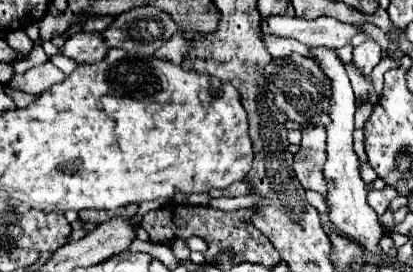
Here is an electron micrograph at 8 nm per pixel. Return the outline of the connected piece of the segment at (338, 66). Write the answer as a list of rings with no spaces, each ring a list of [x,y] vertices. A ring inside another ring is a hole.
[[[309,47],[311,57],[319,63],[321,71],[325,73],[325,77],[331,83],[331,109],[329,109],[329,119],[331,123],[325,125],[327,131],[327,161],[323,165],[323,175],[327,181],[327,205],[329,205],[329,221],[331,227],[345,237],[351,237],[353,241],[357,241],[361,247],[365,247],[367,251],[375,253],[375,255],[383,255],[381,247],[379,247],[379,239],[383,237],[383,229],[379,225],[379,217],[377,213],[367,205],[367,189],[365,183],[359,175],[359,159],[353,151],[353,129],[355,129],[355,93],[353,87],[349,83],[347,71],[343,61],[337,57],[335,49],[327,49],[327,47]]]

